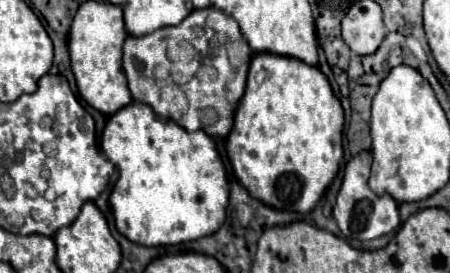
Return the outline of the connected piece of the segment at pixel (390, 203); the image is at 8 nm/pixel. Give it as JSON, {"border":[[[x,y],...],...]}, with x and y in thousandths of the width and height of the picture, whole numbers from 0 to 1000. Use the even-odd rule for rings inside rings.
{"border":[[[807,553],[798,568],[789,568],[767,612],[762,670],[758,670],[758,692],[753,692],[753,714],[749,714],[749,744],[740,758],[740,795],[744,795],[758,853],[771,875],[798,875],[798,883],[838,875],[847,861],[878,846],[891,817],[882,744],[869,722],[842,722],[820,692],[816,663],[820,663],[820,641],[824,641],[824,597],[829,597],[824,560]]]}

